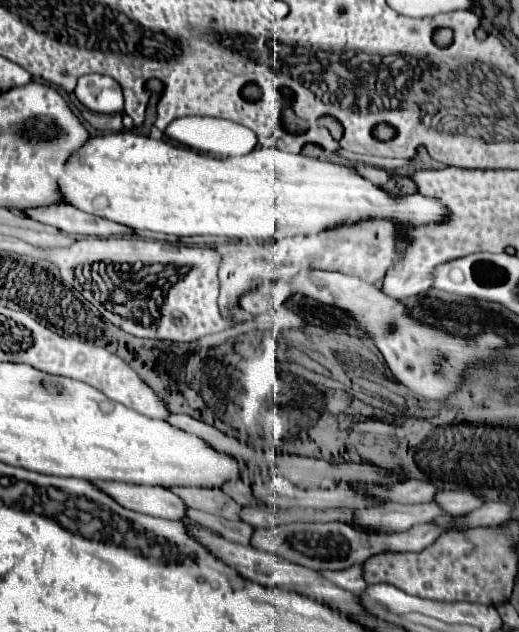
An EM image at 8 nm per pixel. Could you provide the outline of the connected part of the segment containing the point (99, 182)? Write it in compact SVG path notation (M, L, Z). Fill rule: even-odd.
M132 132L92 136L64 166L64 174L58 182L70 206L104 220L126 224L134 230L152 230L174 234L178 238L208 234L238 240L282 240L368 220L388 220L396 226L430 226L450 220L450 212L440 200L422 194L392 196L346 164L262 146L238 158L212 158L190 148L172 146L164 140L152 140Z

